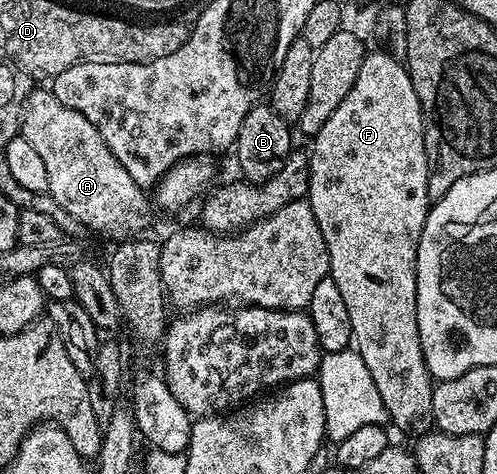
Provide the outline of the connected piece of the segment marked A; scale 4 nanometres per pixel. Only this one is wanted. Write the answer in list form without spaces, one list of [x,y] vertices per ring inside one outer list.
[[[31,88],[22,110],[20,135],[43,159],[48,173],[49,192],[60,207],[77,219],[87,230],[95,229],[121,243],[147,232],[152,201],[147,190],[124,171],[120,159],[108,151],[100,131],[72,107],[64,107],[49,89]]]

